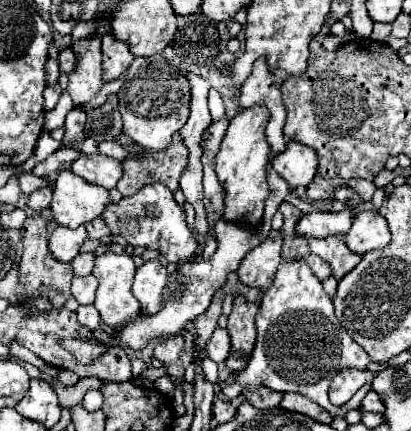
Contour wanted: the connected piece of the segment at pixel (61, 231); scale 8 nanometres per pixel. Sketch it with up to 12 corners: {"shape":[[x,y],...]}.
{"shape":[[58,226],[50,236],[50,252],[68,262],[80,254],[88,238],[86,226]]}

